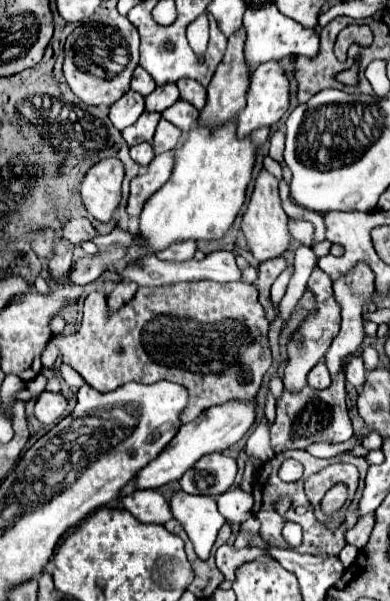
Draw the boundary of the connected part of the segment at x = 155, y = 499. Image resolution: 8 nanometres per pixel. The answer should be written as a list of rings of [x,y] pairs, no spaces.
[[[135,490],[131,496],[125,496],[123,506],[141,522],[165,524],[171,520],[169,502],[157,490]]]

